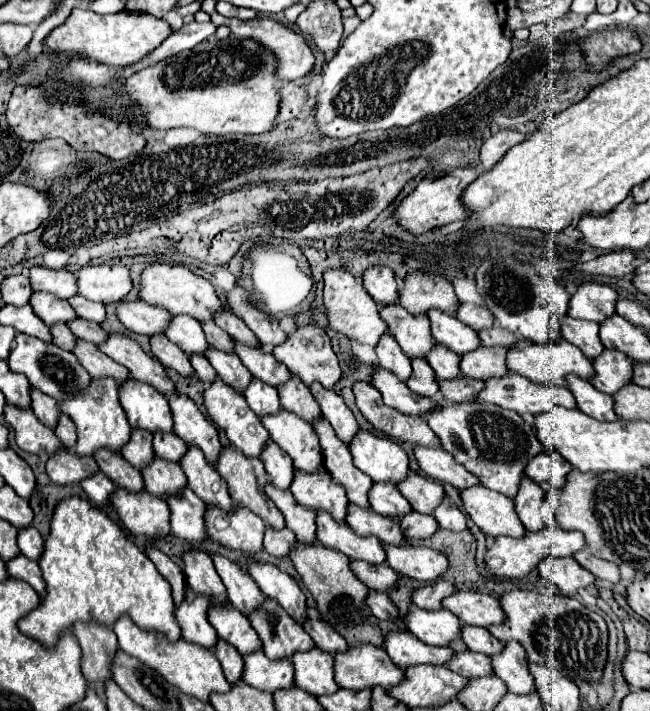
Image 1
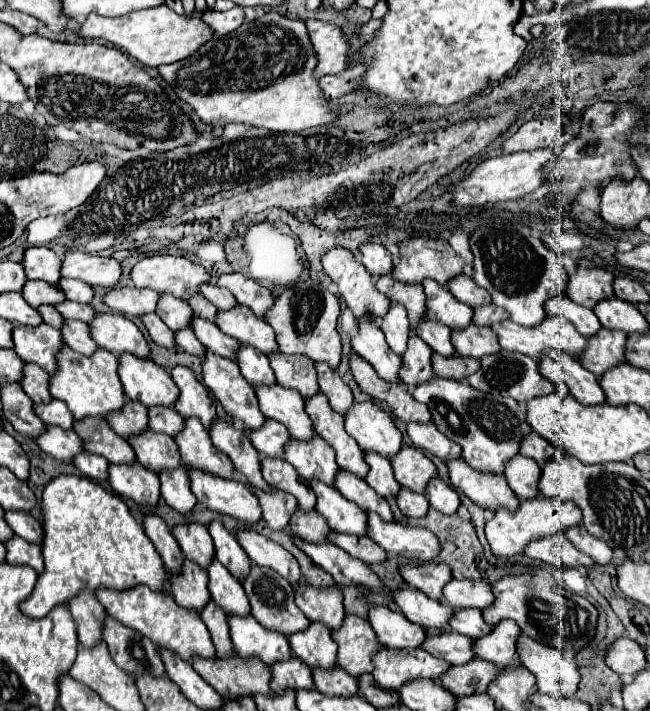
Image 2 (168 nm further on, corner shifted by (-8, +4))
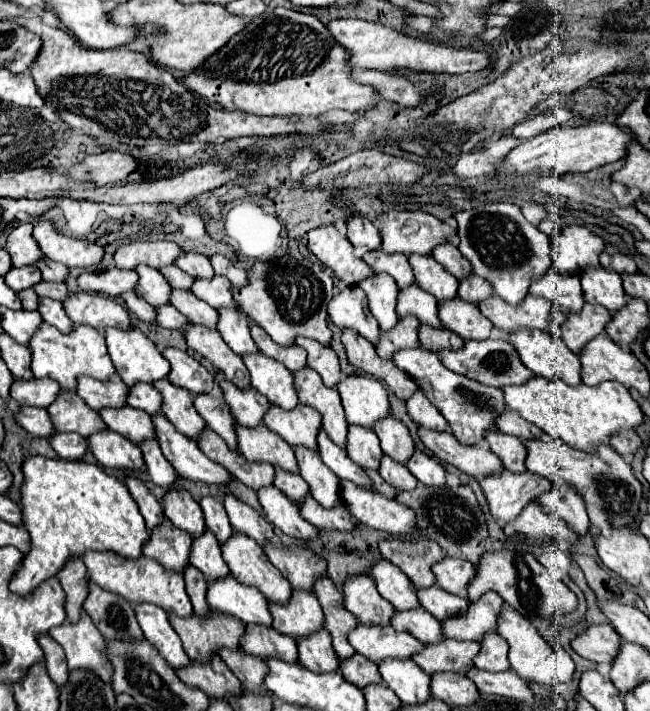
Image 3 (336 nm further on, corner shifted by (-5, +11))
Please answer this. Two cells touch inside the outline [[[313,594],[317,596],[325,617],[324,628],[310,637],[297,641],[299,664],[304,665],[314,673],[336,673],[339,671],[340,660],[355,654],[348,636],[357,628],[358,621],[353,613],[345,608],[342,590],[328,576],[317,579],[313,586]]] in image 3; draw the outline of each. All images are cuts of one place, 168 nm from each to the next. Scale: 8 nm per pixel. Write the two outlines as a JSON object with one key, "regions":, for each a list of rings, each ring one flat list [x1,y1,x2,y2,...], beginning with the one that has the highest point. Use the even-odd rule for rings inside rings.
{"regions":[[[328,576,317,579,313,586,313,594,317,596,325,617,324,629,332,637,333,650,340,660,355,654,348,636,357,628,358,621,353,613,345,608,342,590]],[[324,628,297,641,299,664,314,673,336,673,340,658,333,650,332,637]]]}

